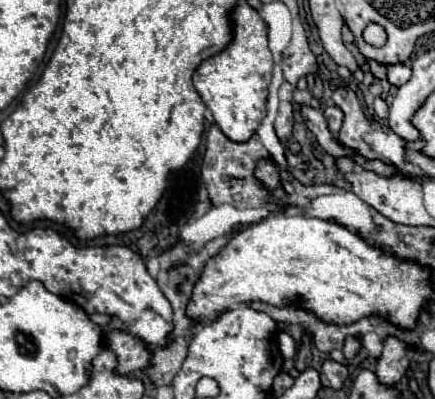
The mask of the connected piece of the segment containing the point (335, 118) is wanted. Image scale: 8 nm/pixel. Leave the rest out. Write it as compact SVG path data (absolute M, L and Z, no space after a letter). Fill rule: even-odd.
M330 105L324 109L324 117L328 121L328 127L332 133L338 133L340 127L342 127L342 121L344 121L344 113L336 107L336 105Z

